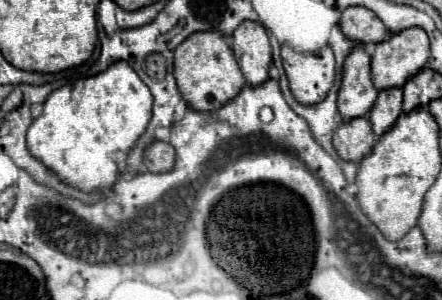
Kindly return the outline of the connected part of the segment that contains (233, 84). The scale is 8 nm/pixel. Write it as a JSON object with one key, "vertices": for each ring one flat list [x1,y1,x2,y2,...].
{"vertices":[[217,30,193,32,175,50,173,76,177,80,179,92,193,110,217,110,227,100,235,98,245,84,245,76,233,56,227,38]]}

